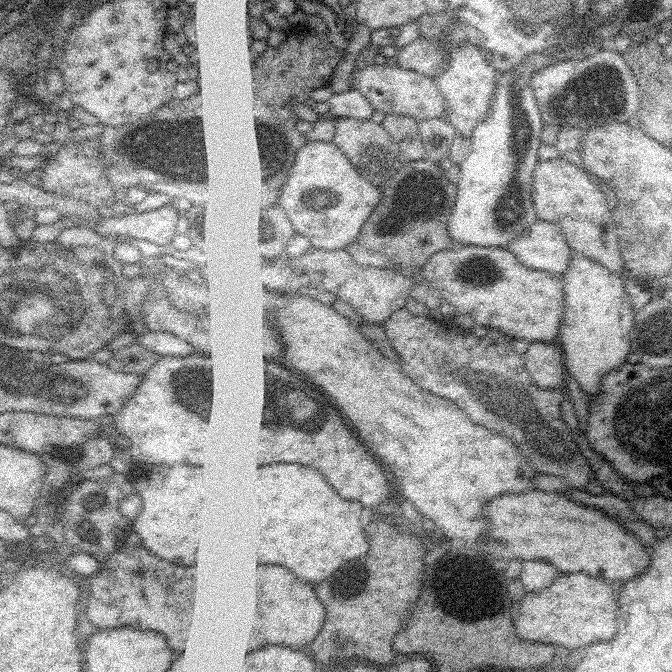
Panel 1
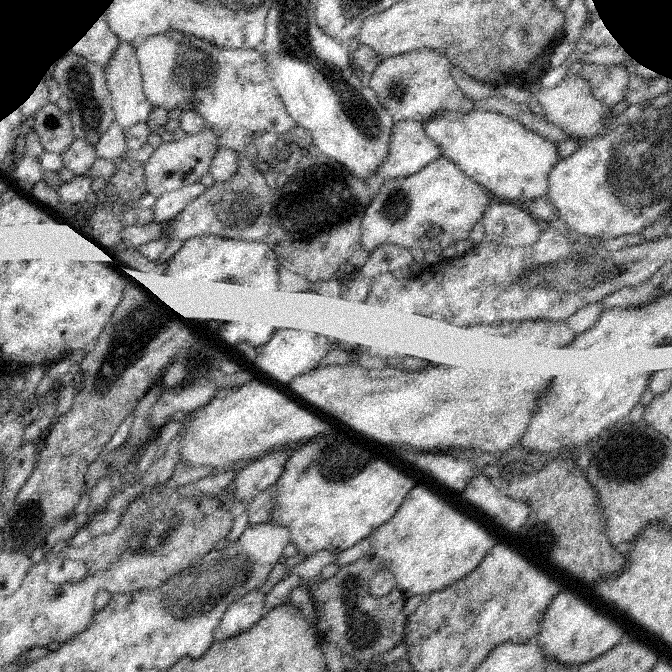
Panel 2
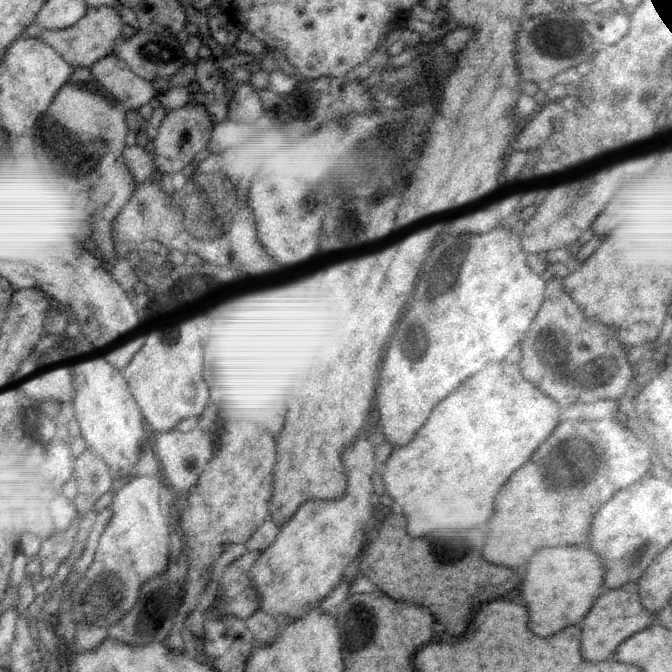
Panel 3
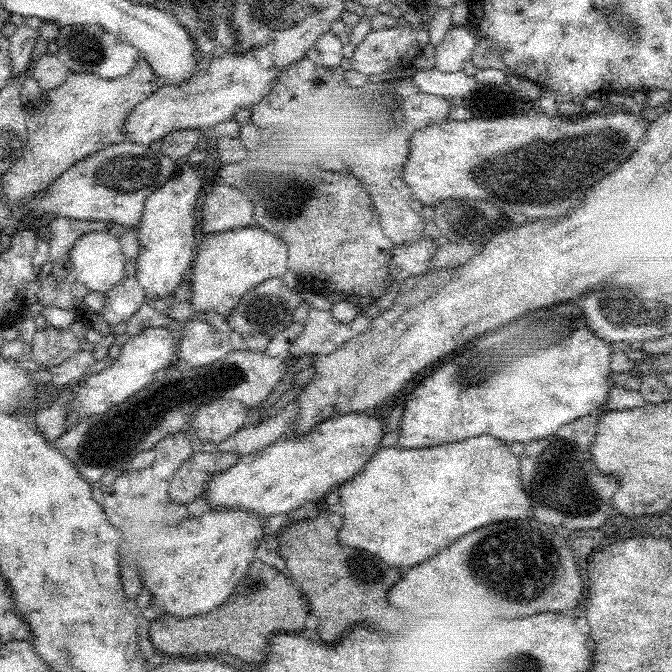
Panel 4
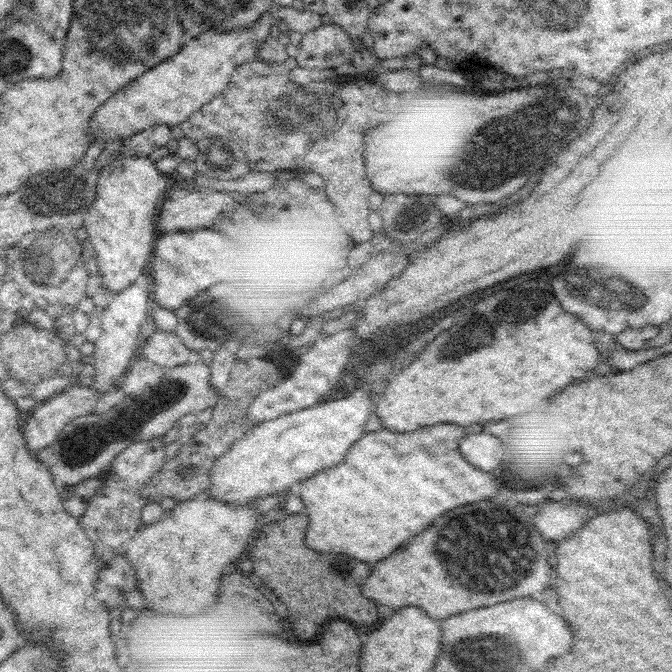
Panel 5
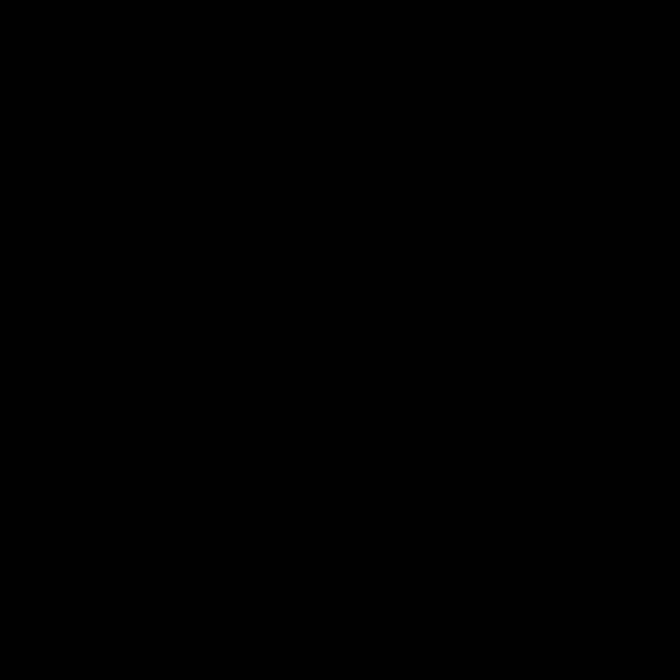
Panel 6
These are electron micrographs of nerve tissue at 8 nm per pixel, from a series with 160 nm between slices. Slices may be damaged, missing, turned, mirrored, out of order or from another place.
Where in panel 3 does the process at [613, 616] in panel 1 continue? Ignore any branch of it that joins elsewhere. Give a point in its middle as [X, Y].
[298, 671]

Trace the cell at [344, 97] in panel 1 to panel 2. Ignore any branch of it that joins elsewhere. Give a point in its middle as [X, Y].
[167, 207]

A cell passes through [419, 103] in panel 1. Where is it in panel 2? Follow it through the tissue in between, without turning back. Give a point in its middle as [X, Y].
[171, 166]

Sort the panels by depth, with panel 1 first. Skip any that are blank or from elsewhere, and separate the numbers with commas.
1, 2, 3, 4, 5

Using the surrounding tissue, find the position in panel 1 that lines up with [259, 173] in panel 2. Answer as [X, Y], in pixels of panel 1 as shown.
[405, 145]

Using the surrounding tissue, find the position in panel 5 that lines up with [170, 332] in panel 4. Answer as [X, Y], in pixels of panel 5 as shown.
[126, 345]

